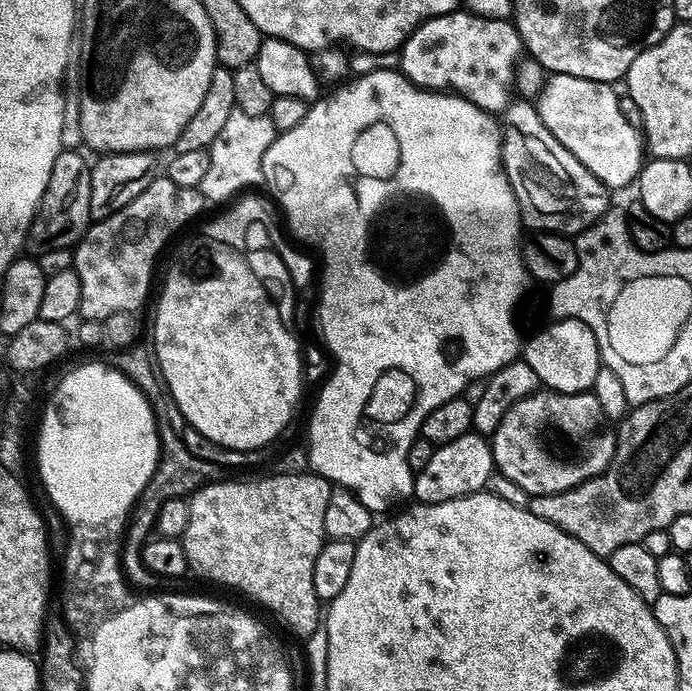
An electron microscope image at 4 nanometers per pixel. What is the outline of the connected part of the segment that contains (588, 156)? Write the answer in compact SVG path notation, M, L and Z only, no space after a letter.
M552 74L540 99L537 111L540 121L598 178L605 188L615 190L635 185L641 168L646 163L645 141L641 129L630 126L622 114L620 96L610 84L594 82L590 78L574 78L574 74Z

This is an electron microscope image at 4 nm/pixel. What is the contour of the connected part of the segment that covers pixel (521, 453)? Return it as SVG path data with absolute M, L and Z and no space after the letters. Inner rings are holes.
M537 390L509 407L496 432L490 436L490 443L495 471L506 474L510 482L518 482L518 486L522 486L529 497L534 497L577 488L582 482L605 472L614 458L616 428L613 421L602 414L602 406L598 406L598 398L591 391L566 394Z

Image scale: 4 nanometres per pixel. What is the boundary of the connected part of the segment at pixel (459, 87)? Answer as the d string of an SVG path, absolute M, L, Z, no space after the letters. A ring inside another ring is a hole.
M457 10L422 21L398 49L398 68L409 82L419 88L426 88L429 92L455 94L478 106L483 112L503 114L514 100L516 72L523 52L524 44L512 20L478 18L470 11Z

